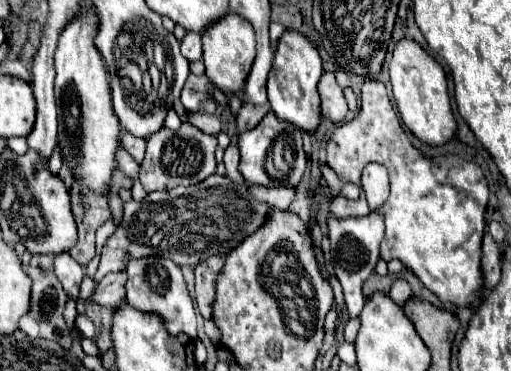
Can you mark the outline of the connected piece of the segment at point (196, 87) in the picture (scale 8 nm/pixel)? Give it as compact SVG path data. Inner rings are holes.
M189 75L187 83L185 83L185 87L183 87L183 93L181 93L181 103L183 103L185 109L191 111L191 113L197 113L197 111L215 113L217 105L215 105L215 99L213 99L209 81L207 81L205 75L203 75L203 77Z

